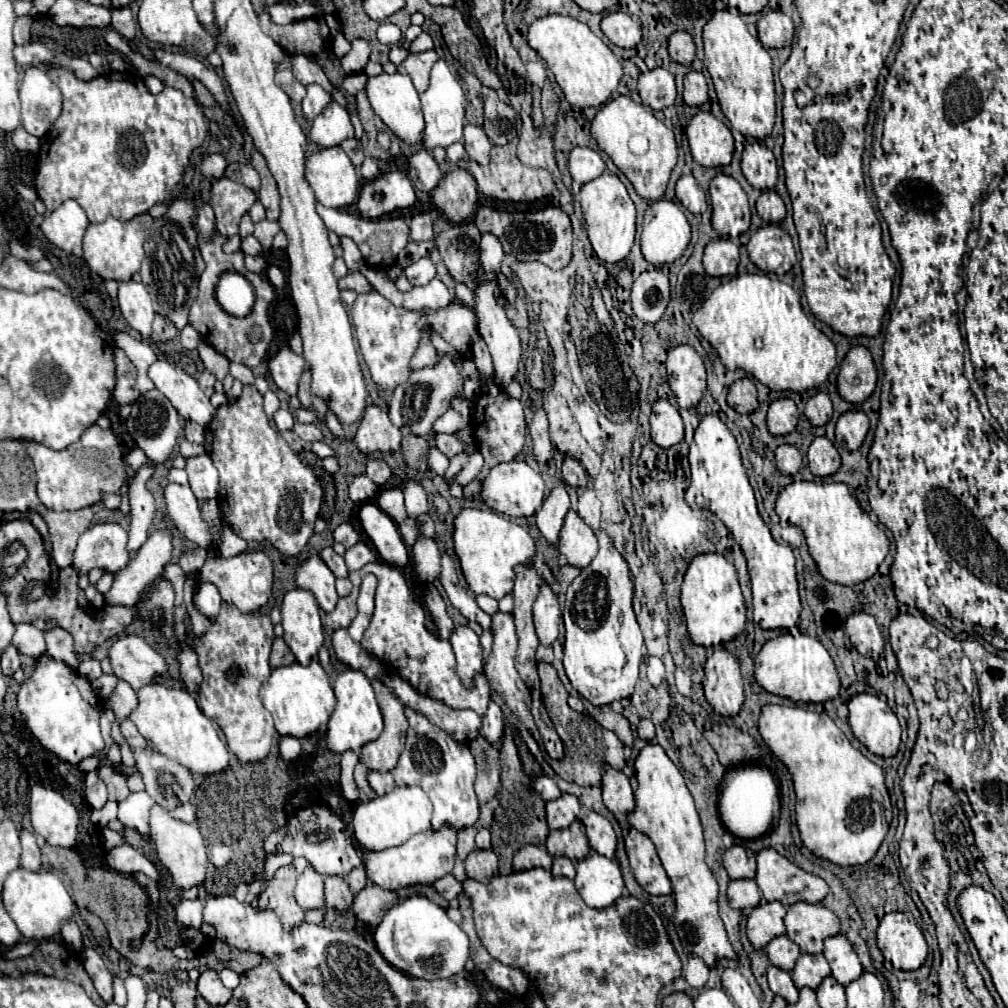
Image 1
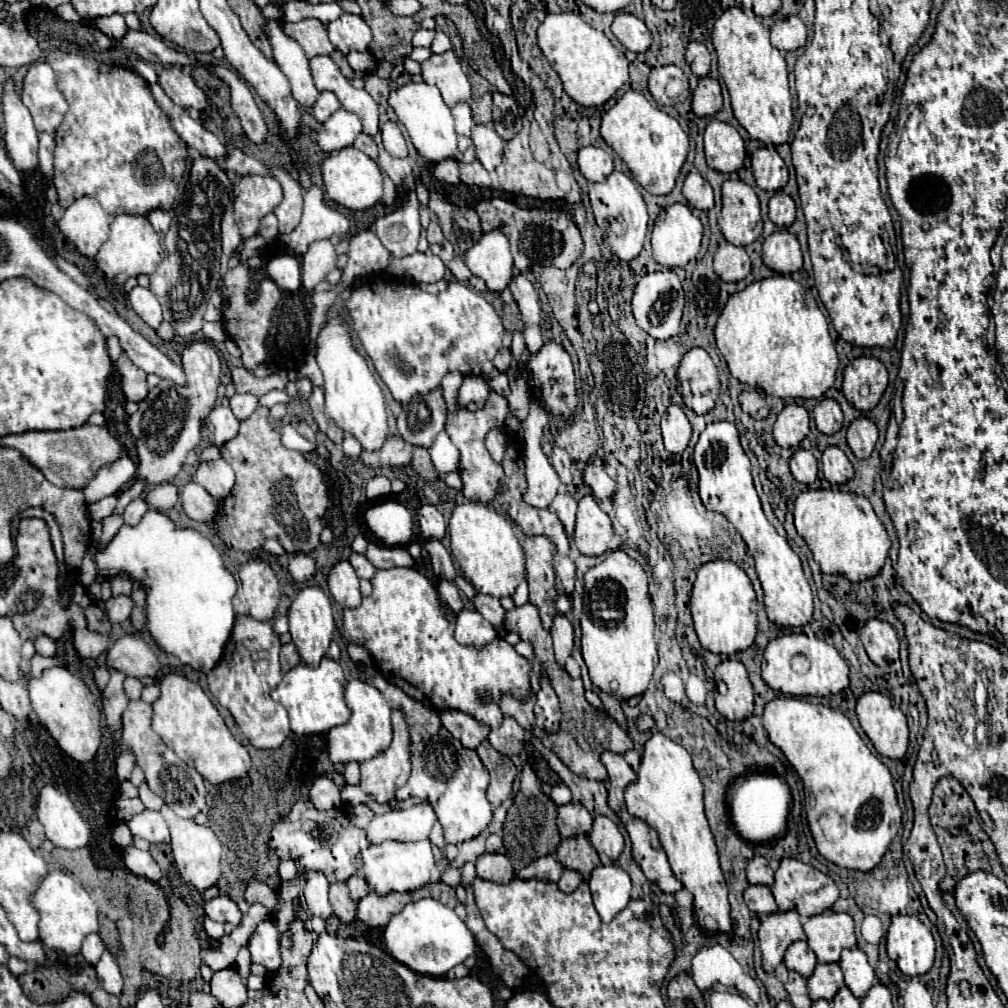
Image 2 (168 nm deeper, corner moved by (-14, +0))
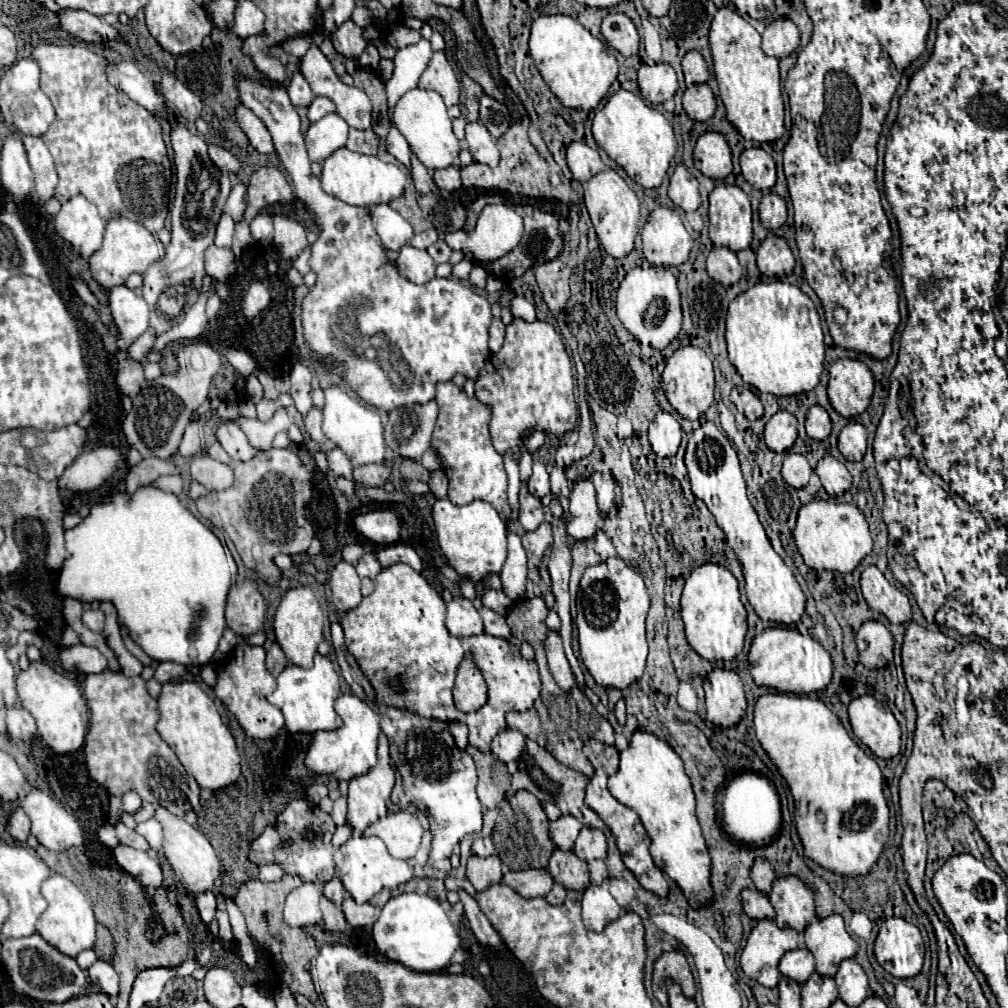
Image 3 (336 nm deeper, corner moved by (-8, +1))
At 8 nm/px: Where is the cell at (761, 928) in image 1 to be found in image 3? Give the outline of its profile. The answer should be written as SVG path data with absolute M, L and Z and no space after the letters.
M760 919L758 925L752 929L746 947L740 957L742 971L762 983L764 987L776 987L780 979L778 963L780 957L798 947L800 933L792 927L780 929L770 919Z

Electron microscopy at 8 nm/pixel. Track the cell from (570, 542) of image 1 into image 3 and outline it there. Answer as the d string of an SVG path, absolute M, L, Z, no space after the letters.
M588 479L576 481L570 495L570 509L566 519L566 531L576 541L592 539L598 531L600 511L596 507L594 485Z

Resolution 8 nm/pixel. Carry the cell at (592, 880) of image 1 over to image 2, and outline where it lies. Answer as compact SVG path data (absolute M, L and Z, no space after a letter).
M618 864L596 868L590 874L588 884L594 898L594 908L602 922L610 922L630 902L630 876Z

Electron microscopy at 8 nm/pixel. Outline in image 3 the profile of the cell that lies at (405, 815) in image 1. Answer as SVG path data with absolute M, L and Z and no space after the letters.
M396 811L372 823L362 835L380 837L396 859L410 859L416 855L420 847L422 833L424 833L424 827L416 813Z

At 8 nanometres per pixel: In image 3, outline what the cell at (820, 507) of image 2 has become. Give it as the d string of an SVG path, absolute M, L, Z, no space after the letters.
M814 499L802 505L792 533L804 563L816 571L828 569L838 573L852 573L874 549L866 515L856 505L840 503L834 499Z

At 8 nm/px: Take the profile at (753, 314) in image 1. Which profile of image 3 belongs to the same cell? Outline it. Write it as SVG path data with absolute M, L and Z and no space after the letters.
M770 281L740 293L728 307L726 345L728 359L744 383L760 393L790 397L808 393L820 383L824 371L822 321L812 299L796 285Z

